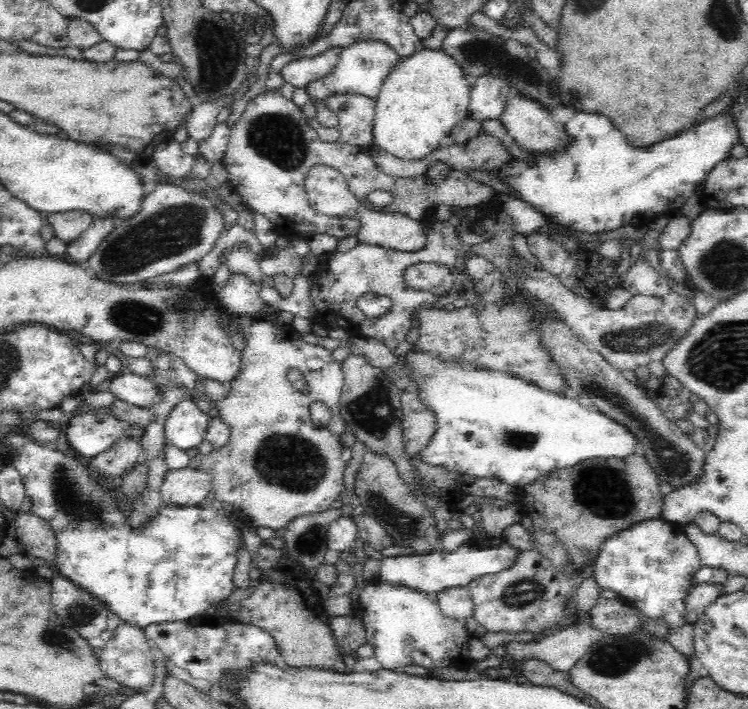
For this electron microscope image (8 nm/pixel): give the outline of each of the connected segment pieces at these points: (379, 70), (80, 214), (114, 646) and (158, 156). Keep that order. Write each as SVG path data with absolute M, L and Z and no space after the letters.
M376 38L359 39L350 46L338 50L338 64L332 67L330 74L324 74L320 78L312 79L306 84L305 90L310 100L322 100L334 92L351 92L351 94L362 94L370 98L378 97L382 80L386 78L389 68L398 62L399 55L382 40Z
M71 210L68 212L54 213L48 216L46 222L52 226L54 236L66 241L74 242L78 239L93 221L92 213L86 210Z
M122 624L113 630L111 639L100 647L100 652L96 654L97 663L107 678L112 678L121 685L131 688L148 688L154 682L156 670L151 650L152 645L143 630Z
M170 138L168 141L160 144L155 150L154 164L160 169L162 174L172 180L192 180L191 168L195 162L195 156L185 154L178 141Z

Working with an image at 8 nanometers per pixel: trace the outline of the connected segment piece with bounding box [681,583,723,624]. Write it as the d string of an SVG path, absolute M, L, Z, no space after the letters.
M706 583L686 589L683 598L684 608L681 614L683 622L696 623L704 609L722 595L722 588L722 586Z

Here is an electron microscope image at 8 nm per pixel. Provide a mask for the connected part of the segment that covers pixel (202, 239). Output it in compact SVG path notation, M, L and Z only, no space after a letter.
M159 183L147 188L138 212L119 219L114 230L87 258L85 267L91 275L96 274L94 278L98 280L134 285L134 282L145 282L148 278L200 262L226 229L224 216L212 201L182 187Z

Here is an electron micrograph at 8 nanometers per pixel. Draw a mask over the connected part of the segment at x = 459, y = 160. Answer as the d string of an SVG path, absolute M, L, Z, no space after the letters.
M481 128L474 138L470 138L462 145L450 146L450 148L438 147L424 159L463 172L476 170L494 174L494 171L510 162L511 158L498 137L490 135Z

